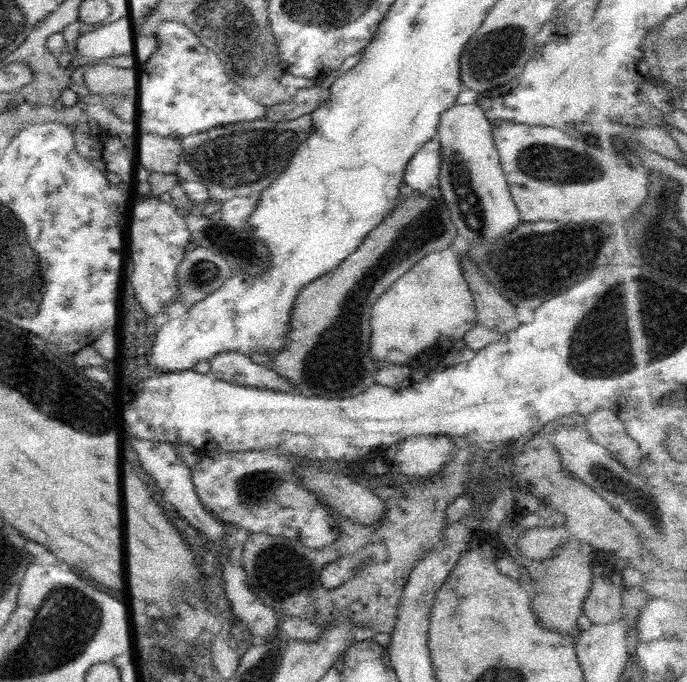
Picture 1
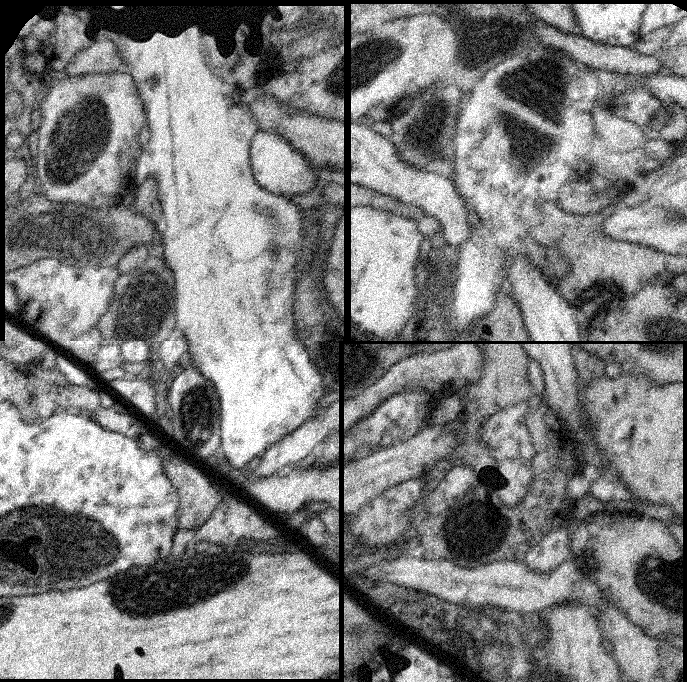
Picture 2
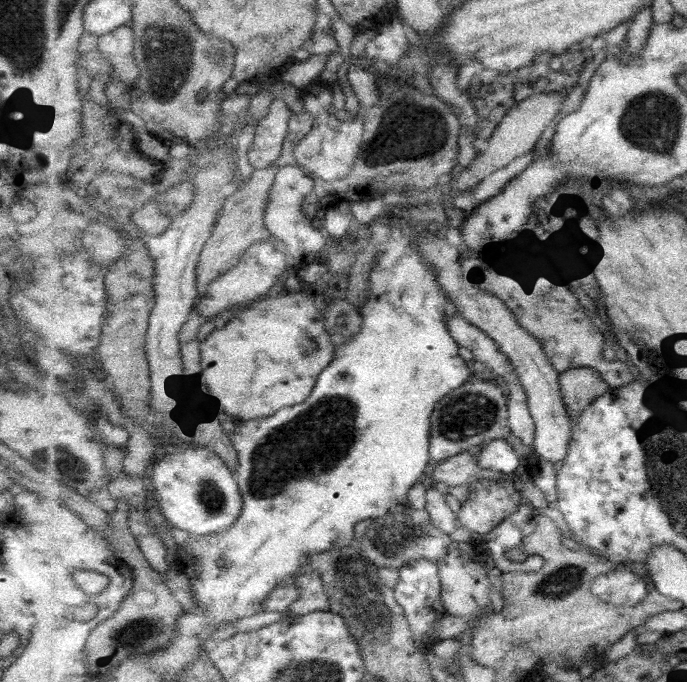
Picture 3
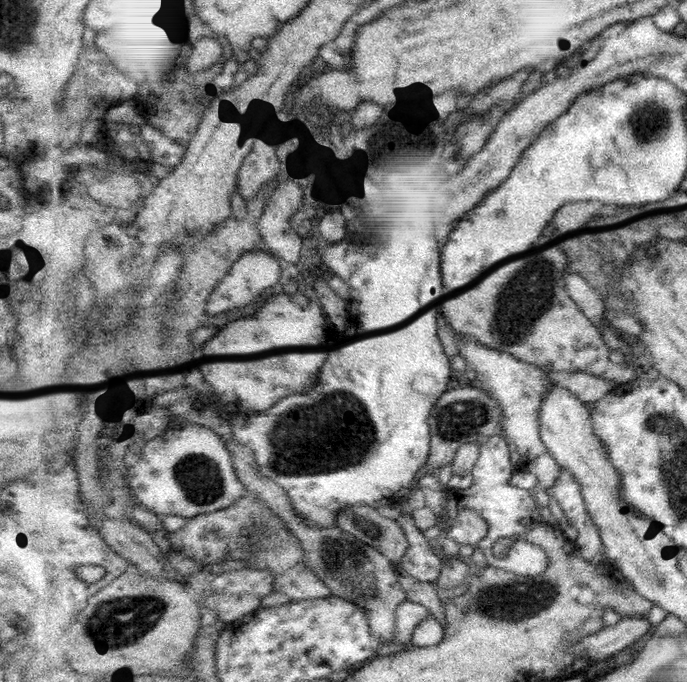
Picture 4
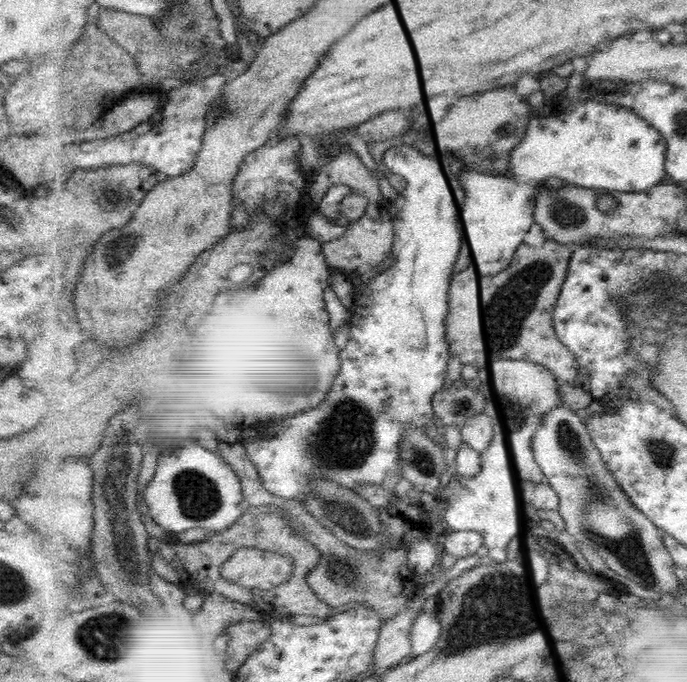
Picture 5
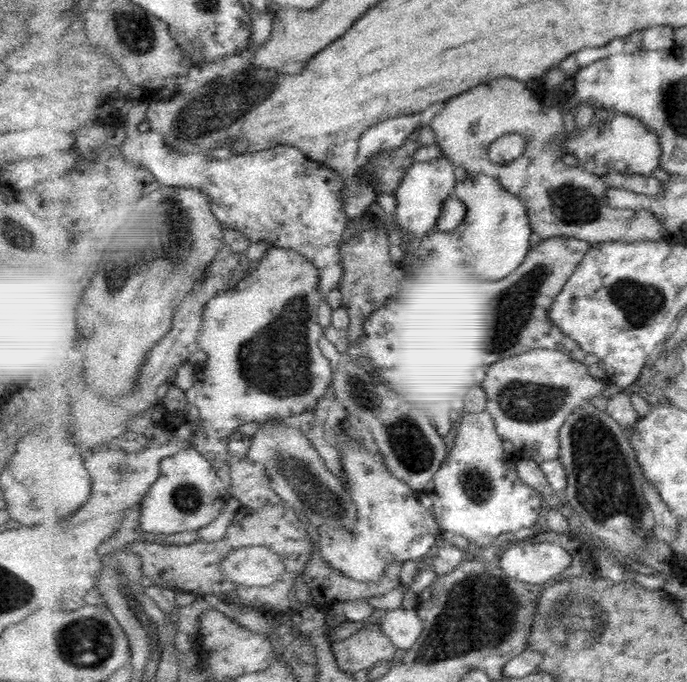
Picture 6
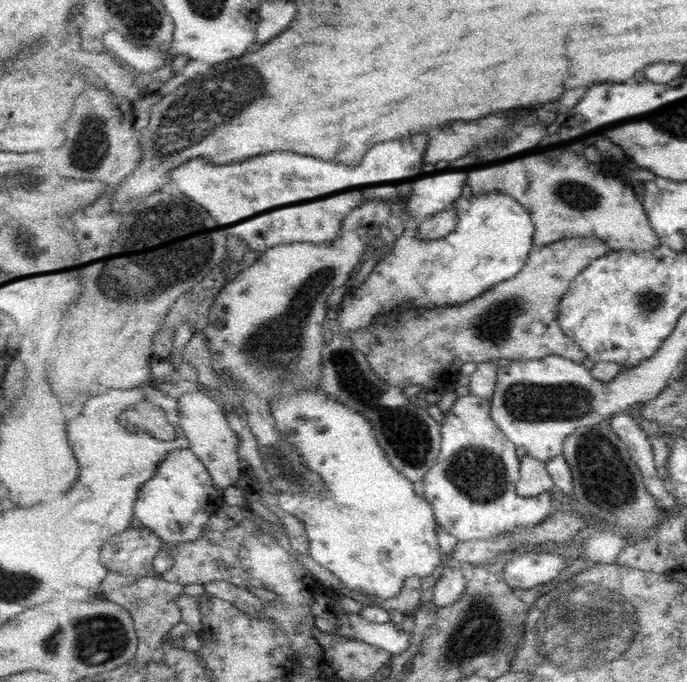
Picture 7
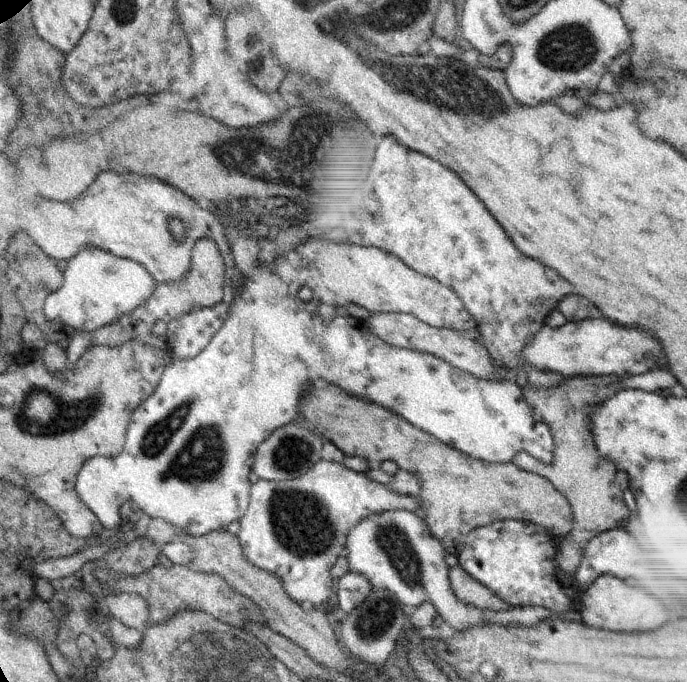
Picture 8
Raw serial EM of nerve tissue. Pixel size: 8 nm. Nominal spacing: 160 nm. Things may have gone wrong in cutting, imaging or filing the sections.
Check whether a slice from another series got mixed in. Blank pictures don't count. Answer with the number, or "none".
none

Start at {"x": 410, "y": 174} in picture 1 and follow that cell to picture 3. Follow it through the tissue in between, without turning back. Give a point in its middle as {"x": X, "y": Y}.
{"x": 195, "y": 490}

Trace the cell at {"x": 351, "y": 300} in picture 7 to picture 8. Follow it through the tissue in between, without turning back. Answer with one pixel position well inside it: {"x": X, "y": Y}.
{"x": 191, "y": 445}

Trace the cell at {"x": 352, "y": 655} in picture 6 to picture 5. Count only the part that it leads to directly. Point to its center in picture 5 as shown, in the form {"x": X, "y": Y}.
{"x": 395, "y": 644}

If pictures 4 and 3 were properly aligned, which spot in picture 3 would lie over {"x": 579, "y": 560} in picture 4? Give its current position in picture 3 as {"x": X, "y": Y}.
{"x": 587, "y": 560}

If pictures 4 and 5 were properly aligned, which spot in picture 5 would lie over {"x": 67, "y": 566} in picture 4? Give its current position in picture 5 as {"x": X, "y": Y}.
{"x": 77, "y": 577}

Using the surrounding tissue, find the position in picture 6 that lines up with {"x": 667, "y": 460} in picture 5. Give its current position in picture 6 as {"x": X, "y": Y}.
{"x": 681, "y": 446}

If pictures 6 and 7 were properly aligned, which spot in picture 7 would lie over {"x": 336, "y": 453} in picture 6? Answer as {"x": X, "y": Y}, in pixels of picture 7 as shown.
{"x": 335, "y": 451}

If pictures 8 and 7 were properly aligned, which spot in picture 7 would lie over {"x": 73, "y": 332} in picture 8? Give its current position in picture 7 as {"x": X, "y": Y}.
{"x": 198, "y": 555}

